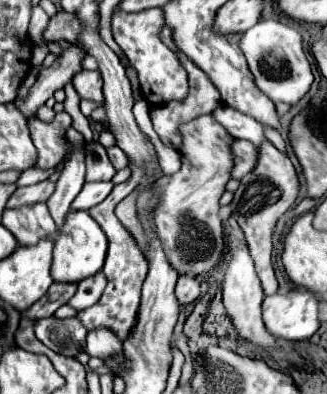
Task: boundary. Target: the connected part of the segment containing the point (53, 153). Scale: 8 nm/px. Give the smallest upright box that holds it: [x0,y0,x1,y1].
[29,111,71,169]

